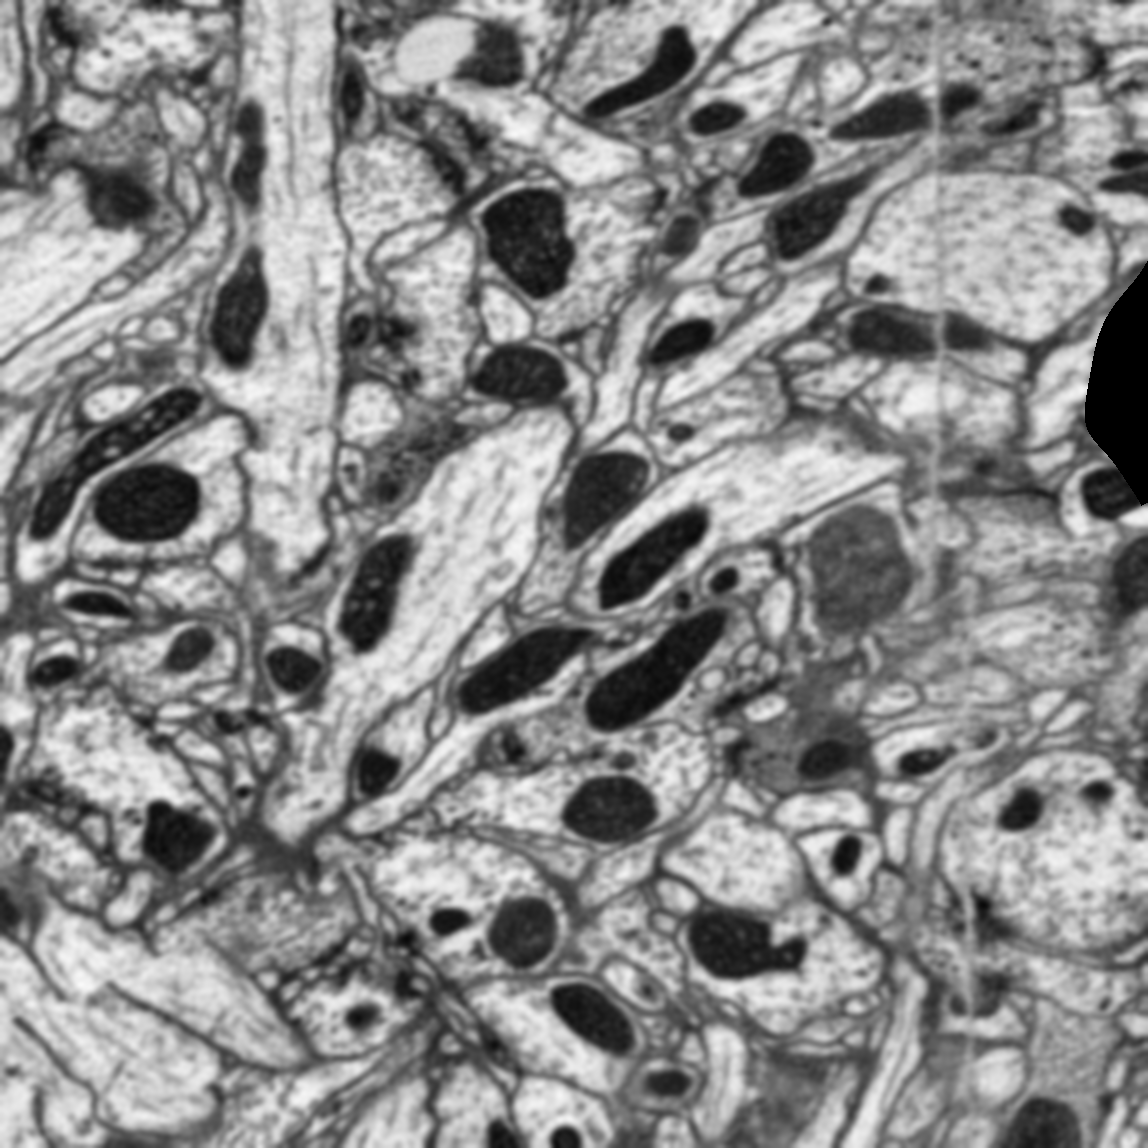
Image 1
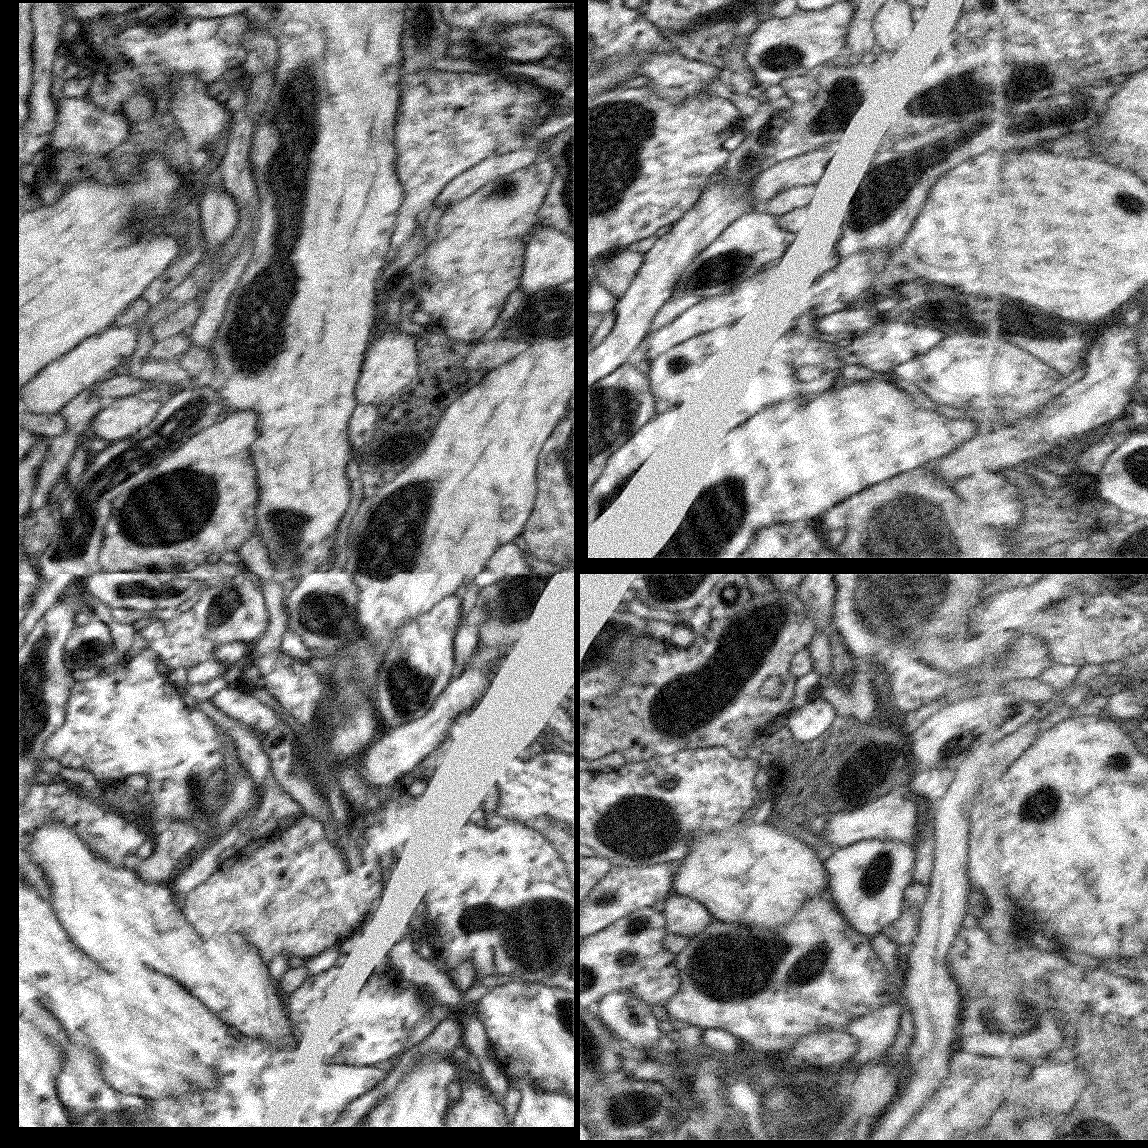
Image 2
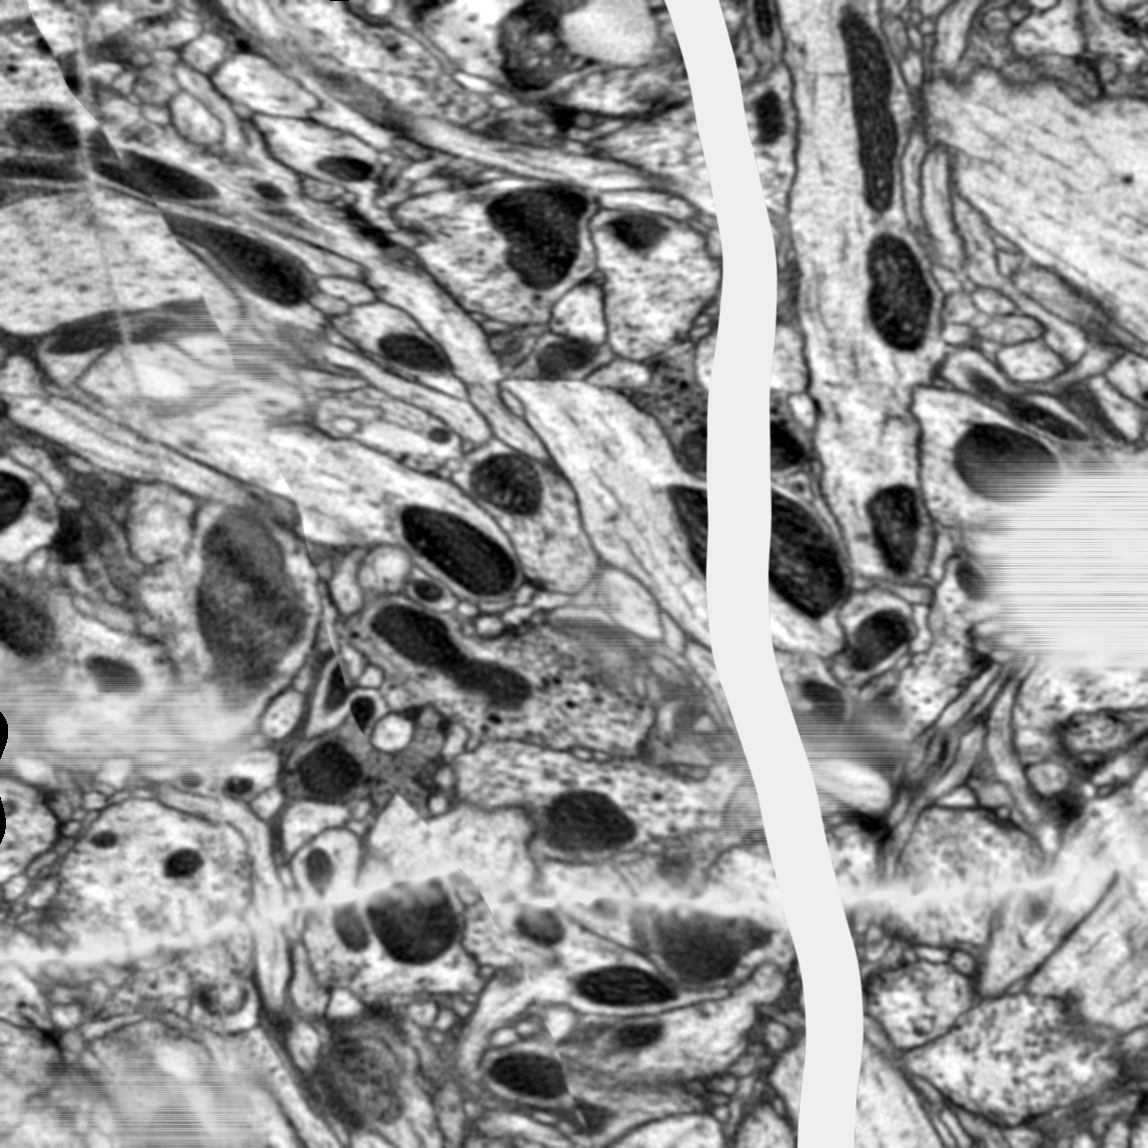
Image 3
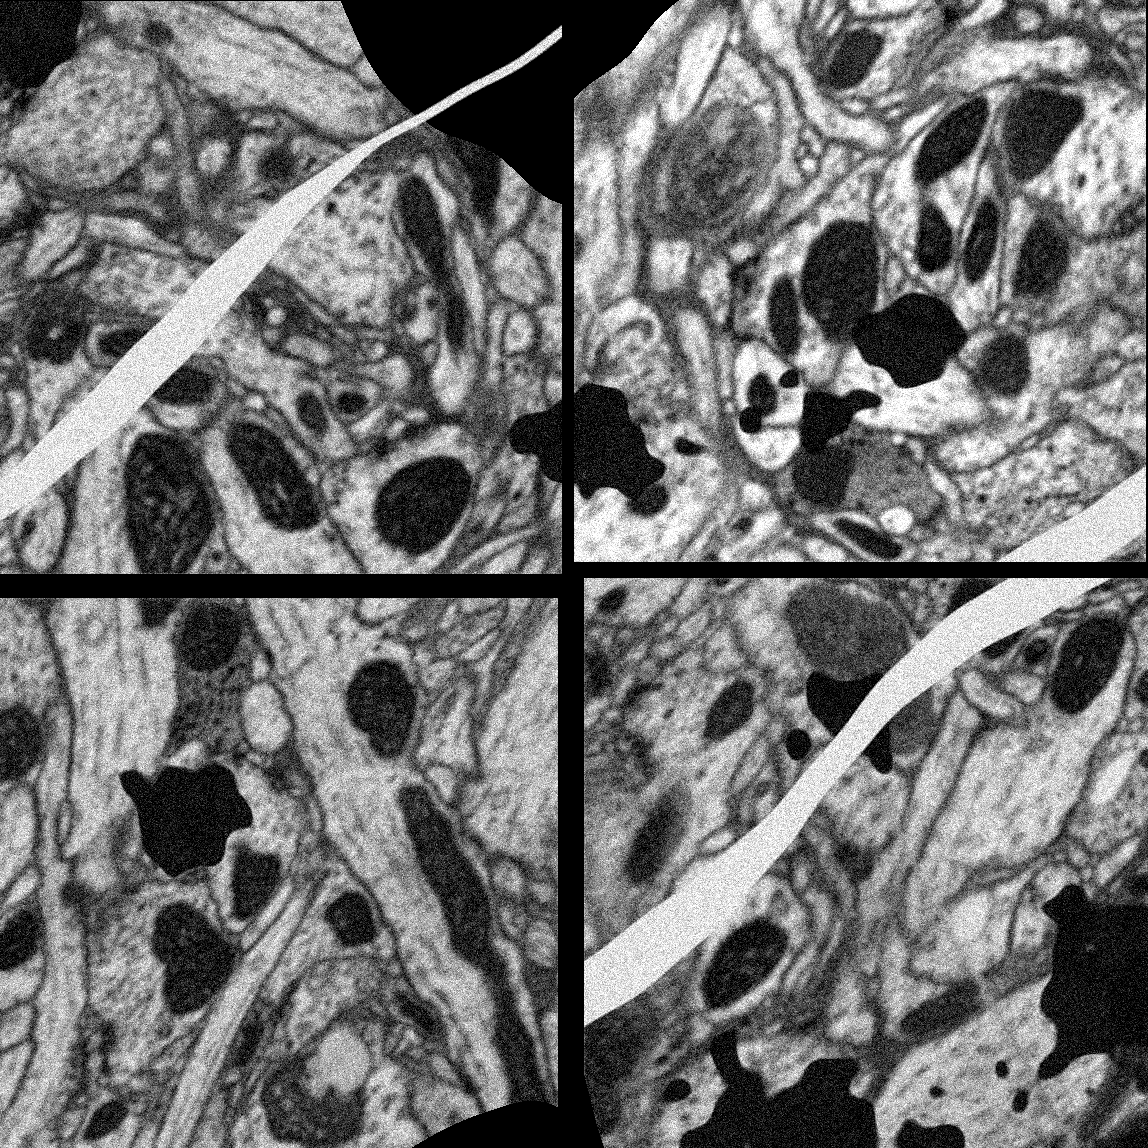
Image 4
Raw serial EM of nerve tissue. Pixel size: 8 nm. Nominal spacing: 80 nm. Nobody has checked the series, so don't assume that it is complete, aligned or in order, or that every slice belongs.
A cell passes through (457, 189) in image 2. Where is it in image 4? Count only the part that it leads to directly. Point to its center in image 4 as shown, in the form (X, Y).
(249, 936)

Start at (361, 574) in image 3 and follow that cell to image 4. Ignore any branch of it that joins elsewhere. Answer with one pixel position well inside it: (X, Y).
(1024, 685)

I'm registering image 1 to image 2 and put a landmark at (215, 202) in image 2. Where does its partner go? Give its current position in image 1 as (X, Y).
(188, 194)

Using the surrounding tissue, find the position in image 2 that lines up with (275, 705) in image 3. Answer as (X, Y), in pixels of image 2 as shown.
(916, 673)

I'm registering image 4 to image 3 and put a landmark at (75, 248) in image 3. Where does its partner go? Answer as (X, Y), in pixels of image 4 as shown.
(1005, 1085)

